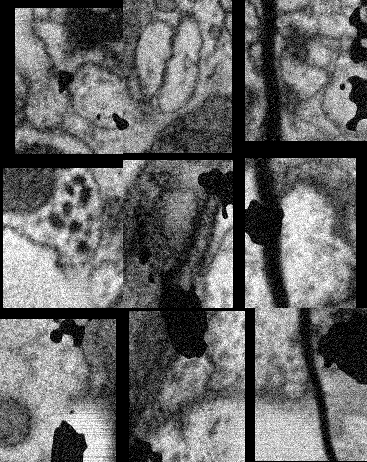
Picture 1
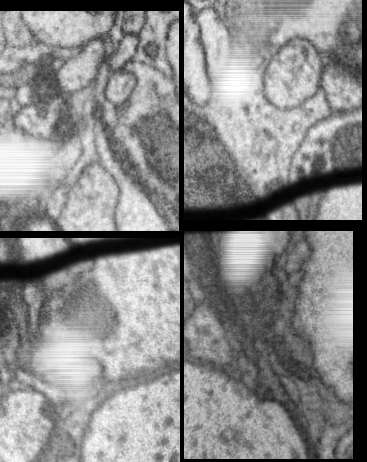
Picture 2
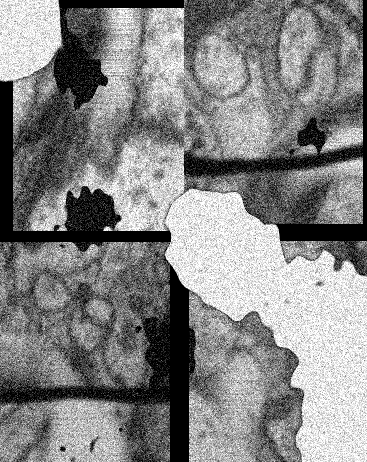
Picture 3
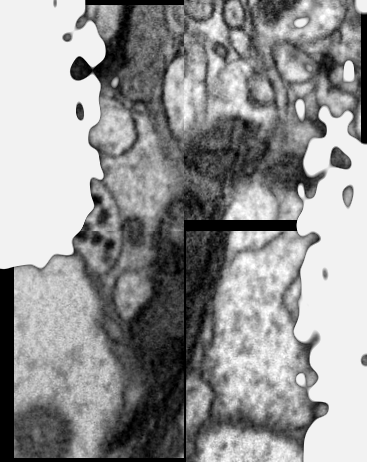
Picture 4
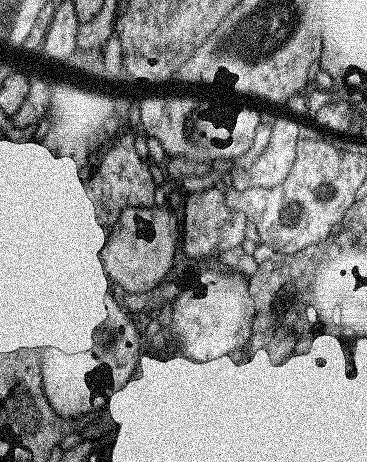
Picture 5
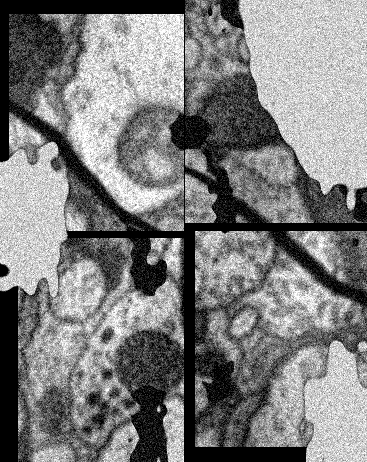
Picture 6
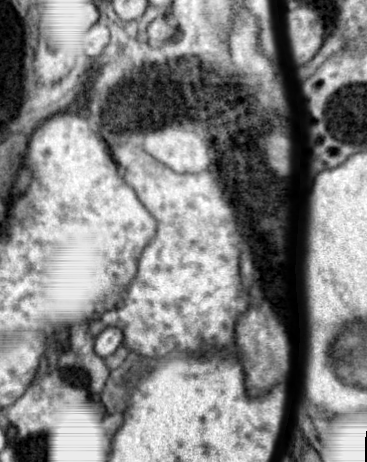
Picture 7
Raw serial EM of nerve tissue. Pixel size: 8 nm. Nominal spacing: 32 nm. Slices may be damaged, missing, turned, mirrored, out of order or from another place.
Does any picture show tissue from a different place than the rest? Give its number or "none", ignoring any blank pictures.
5

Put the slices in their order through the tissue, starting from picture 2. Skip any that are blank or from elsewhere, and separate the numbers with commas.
2, 1, 4, 3, 7, 6

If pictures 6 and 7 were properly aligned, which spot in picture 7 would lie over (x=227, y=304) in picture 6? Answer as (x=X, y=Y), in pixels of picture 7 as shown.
(x=91, y=322)

